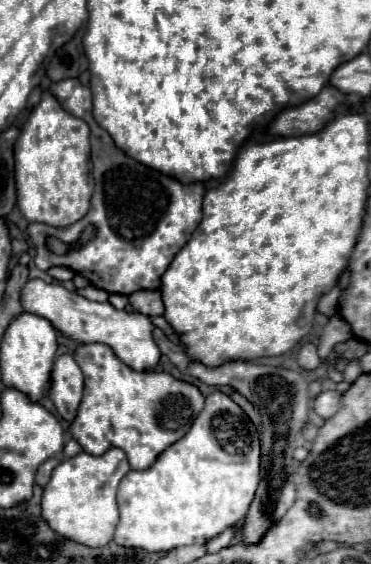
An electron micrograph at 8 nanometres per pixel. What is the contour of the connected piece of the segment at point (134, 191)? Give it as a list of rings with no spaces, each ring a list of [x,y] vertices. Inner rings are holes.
[[[65,79],[59,83],[53,83],[49,89],[59,103],[73,113],[75,117],[81,117],[87,121],[87,125],[91,127],[91,161],[93,161],[93,179],[95,179],[95,193],[91,199],[91,209],[89,213],[67,227],[51,227],[45,223],[29,223],[27,233],[35,245],[35,265],[39,269],[51,269],[51,267],[69,267],[75,273],[87,277],[95,287],[107,291],[107,293],[119,293],[119,295],[131,295],[135,291],[141,289],[159,289],[161,287],[161,275],[165,273],[165,269],[169,267],[169,263],[173,261],[173,257],[179,253],[179,249],[189,241],[189,237],[193,235],[193,231],[197,229],[199,221],[201,221],[201,203],[203,203],[203,195],[205,195],[205,185],[203,183],[181,183],[175,177],[163,175],[155,169],[145,167],[143,163],[131,159],[123,149],[119,149],[115,145],[115,141],[111,139],[111,135],[97,125],[97,121],[93,119],[93,103],[91,103],[91,91],[89,87],[83,87],[77,79]],[[87,225],[95,225],[97,227],[97,237],[87,243],[87,245],[79,245],[77,249],[69,249],[65,255],[53,255],[47,247],[45,247],[45,237],[53,235],[61,241],[69,243],[77,243],[83,229]]]

